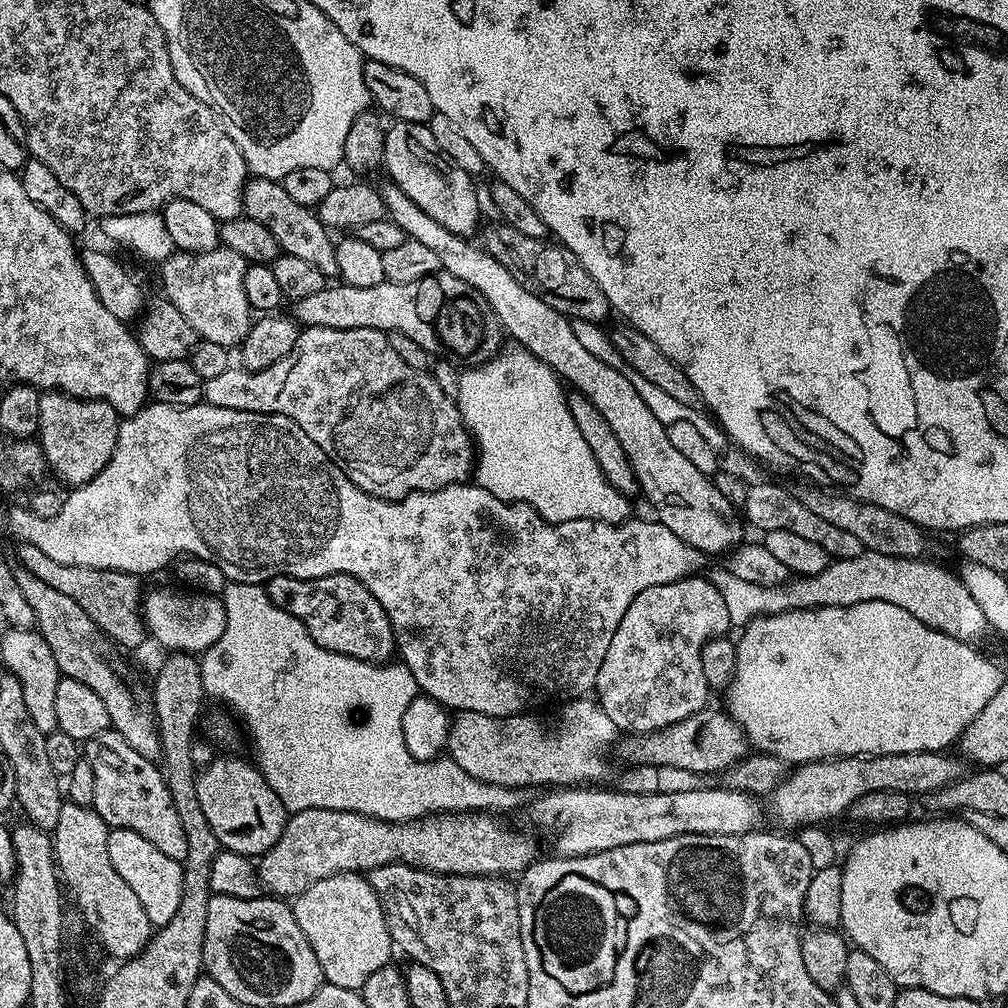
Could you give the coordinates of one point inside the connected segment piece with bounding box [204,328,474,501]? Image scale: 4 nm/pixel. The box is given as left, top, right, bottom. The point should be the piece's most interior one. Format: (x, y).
(391, 429)

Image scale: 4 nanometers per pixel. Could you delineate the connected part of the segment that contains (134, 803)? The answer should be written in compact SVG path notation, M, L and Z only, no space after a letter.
M111 730L87 740L82 752L90 770L94 770L92 807L108 823L109 829L134 830L134 834L142 834L150 846L158 846L166 858L183 862L186 858L186 833L182 831L178 810L174 810L174 798L170 798L163 771L153 761L142 758L122 734Z

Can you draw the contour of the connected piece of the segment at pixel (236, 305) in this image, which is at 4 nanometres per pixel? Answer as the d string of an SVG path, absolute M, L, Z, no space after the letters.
M223 246L205 252L173 251L169 260L163 261L160 268L160 284L164 287L163 299L168 300L178 310L182 310L182 318L194 326L197 337L210 342L218 342L218 346L232 350L244 343L246 334L252 329L254 310L250 302L246 302L246 290L242 290L242 278L246 276L248 261L235 250Z

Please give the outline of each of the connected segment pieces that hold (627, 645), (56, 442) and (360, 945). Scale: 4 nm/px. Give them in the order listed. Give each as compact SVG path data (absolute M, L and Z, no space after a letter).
M703 575L686 576L682 580L655 584L646 590L642 590L642 594L638 594L638 598L634 598L634 602L630 602L630 610L626 610L622 622L618 622L618 630L614 630L614 639L610 641L610 650L606 650L606 658L602 658L602 670L598 670L598 678L594 689L595 699L599 701L602 710L619 728L619 731L624 734L657 732L666 726L674 726L678 722L682 722L682 718L690 718L690 714L706 707L709 703L710 687L702 670L703 646L708 640L723 637L728 632L726 630L731 626L732 620L734 620L734 613L726 610L726 598L722 598L722 594L713 586L711 579L705 578Z
M59 390L41 391L38 402L38 443L51 475L53 472L67 486L79 486L94 479L106 466L106 462L110 462L110 454L114 454L120 421L121 417L117 416L114 406L104 400L80 400Z
M339 872L330 878L322 878L322 882L314 882L314 886L295 897L291 909L302 934L306 934L306 942L310 942L310 950L314 950L314 958L318 958L321 977L329 984L359 990L366 978L374 974L374 970L383 968L393 959L394 945L384 917L384 908L380 905L378 894L374 894L367 875Z

